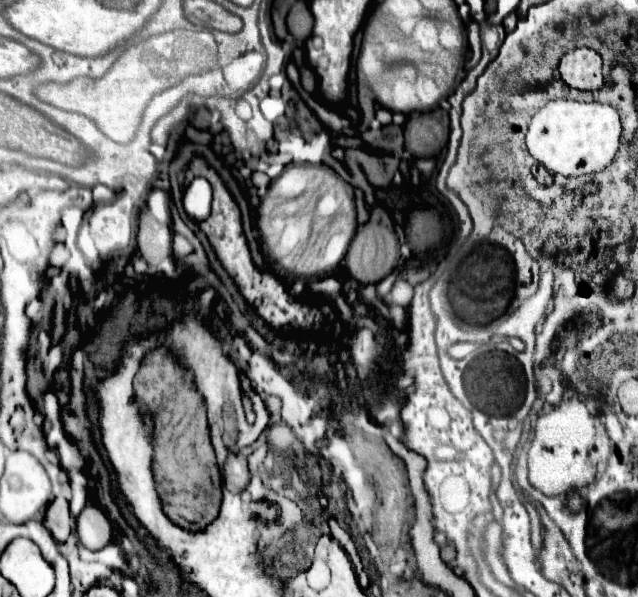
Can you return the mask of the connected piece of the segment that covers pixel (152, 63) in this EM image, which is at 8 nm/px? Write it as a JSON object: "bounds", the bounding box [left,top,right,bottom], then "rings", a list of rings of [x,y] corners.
{"bounds":[36,30,218,144],"rings":[[[174,30],[168,34],[130,42],[118,62],[100,80],[78,78],[70,84],[44,84],[36,90],[38,98],[58,106],[86,114],[114,142],[126,144],[140,128],[142,112],[154,94],[176,86],[190,74],[200,74],[218,66],[218,44],[208,30]]]}

